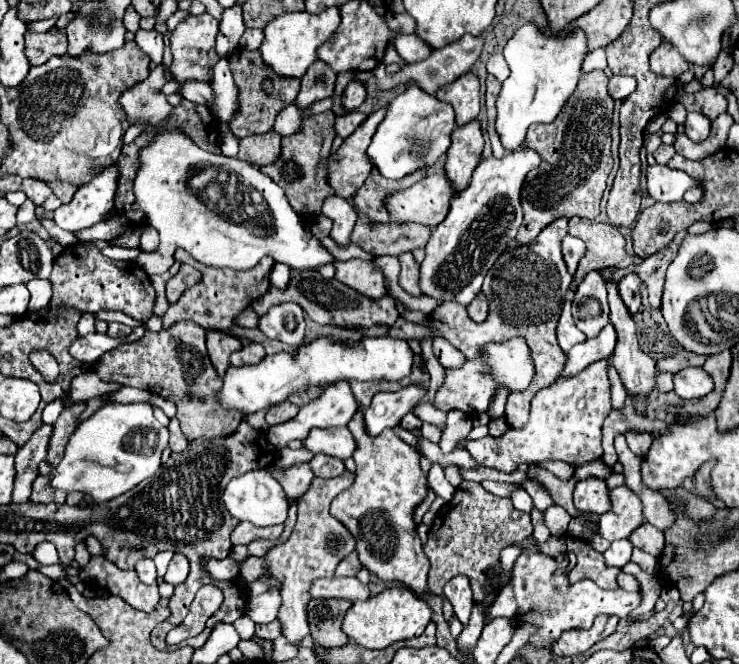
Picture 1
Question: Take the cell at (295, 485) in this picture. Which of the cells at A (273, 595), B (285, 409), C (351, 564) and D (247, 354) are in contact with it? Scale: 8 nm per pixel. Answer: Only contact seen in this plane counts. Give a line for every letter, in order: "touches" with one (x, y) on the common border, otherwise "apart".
A: apart
B: apart
C: apart
D: apart

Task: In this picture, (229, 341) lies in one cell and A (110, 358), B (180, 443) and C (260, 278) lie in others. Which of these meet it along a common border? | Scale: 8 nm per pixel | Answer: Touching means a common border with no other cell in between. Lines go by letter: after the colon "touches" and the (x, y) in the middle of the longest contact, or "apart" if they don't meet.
A: touches (209, 356)
B: apart
C: touches (217, 328)

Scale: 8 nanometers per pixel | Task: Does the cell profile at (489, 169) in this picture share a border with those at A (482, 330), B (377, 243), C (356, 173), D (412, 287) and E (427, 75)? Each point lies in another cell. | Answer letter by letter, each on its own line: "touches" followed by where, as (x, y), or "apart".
A: touches (491, 267)
B: touches (429, 238)
C: apart
D: touches (418, 280)
E: apart

